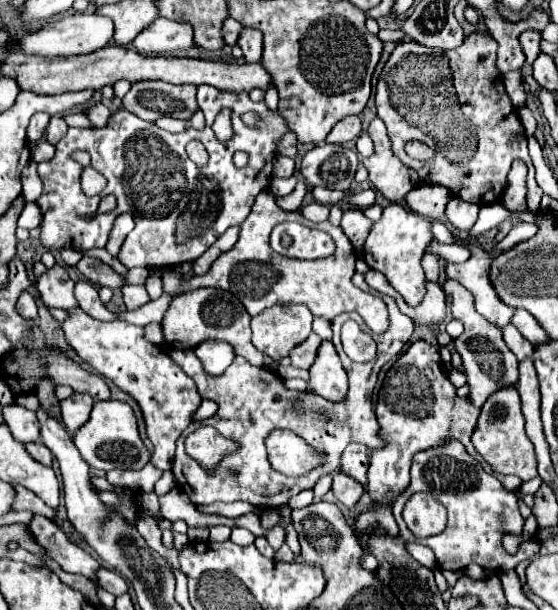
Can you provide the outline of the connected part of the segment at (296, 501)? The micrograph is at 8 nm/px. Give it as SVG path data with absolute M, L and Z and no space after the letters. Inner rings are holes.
M301 491L301 493L297 493L295 497L291 497L289 507L291 507L291 509L301 509L301 507L311 505L311 503L313 503L313 491Z

